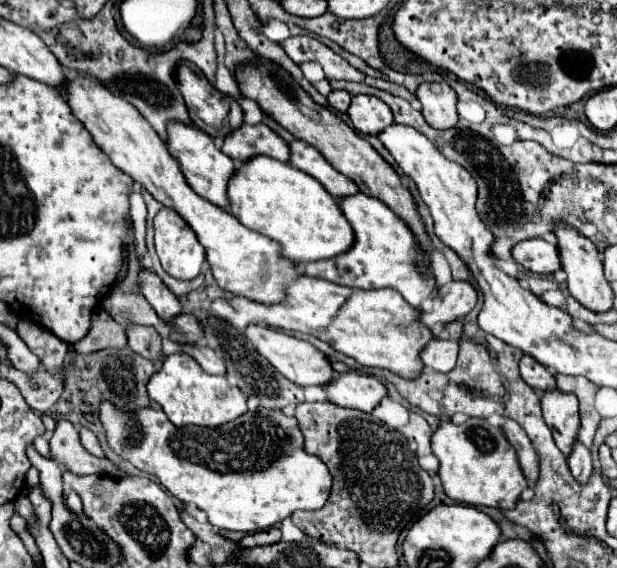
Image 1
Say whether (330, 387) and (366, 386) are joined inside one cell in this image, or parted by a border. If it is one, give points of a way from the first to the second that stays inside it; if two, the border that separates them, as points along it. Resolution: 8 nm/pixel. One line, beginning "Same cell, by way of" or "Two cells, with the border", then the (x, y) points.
Same cell, by way of (349, 394)

